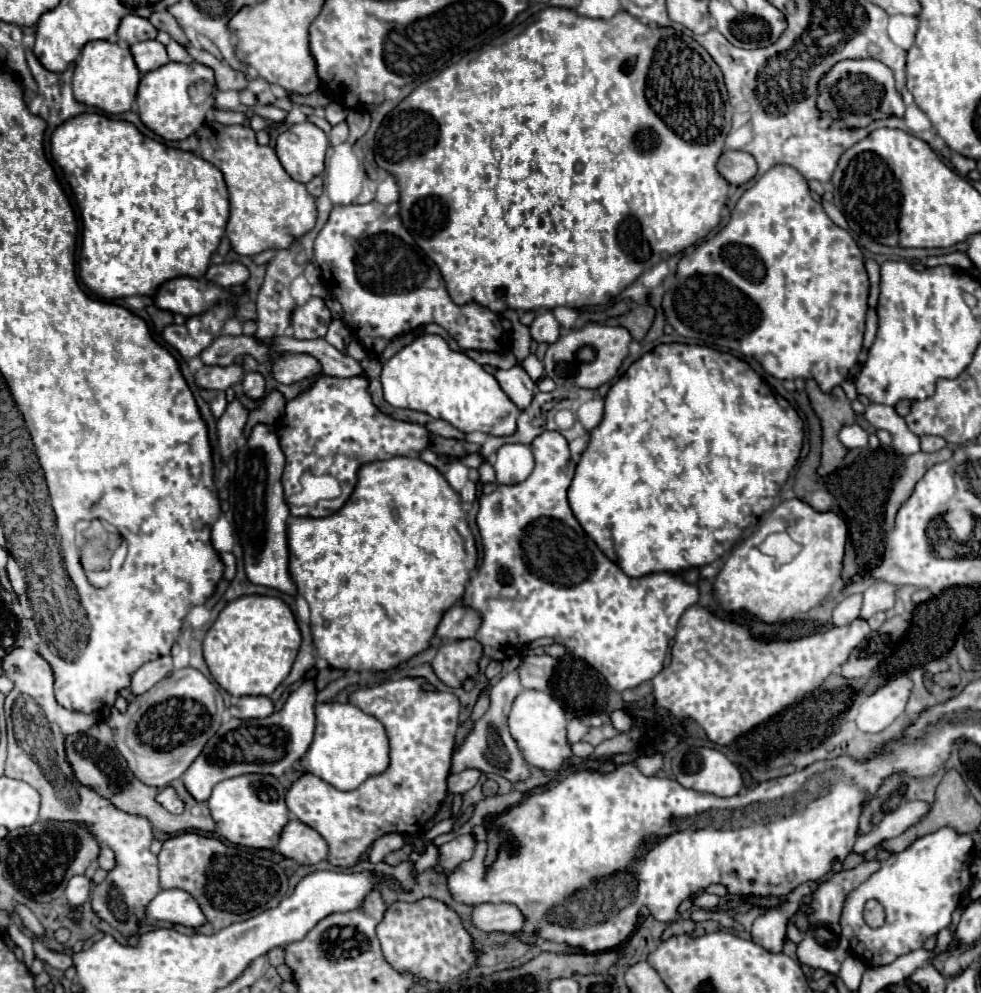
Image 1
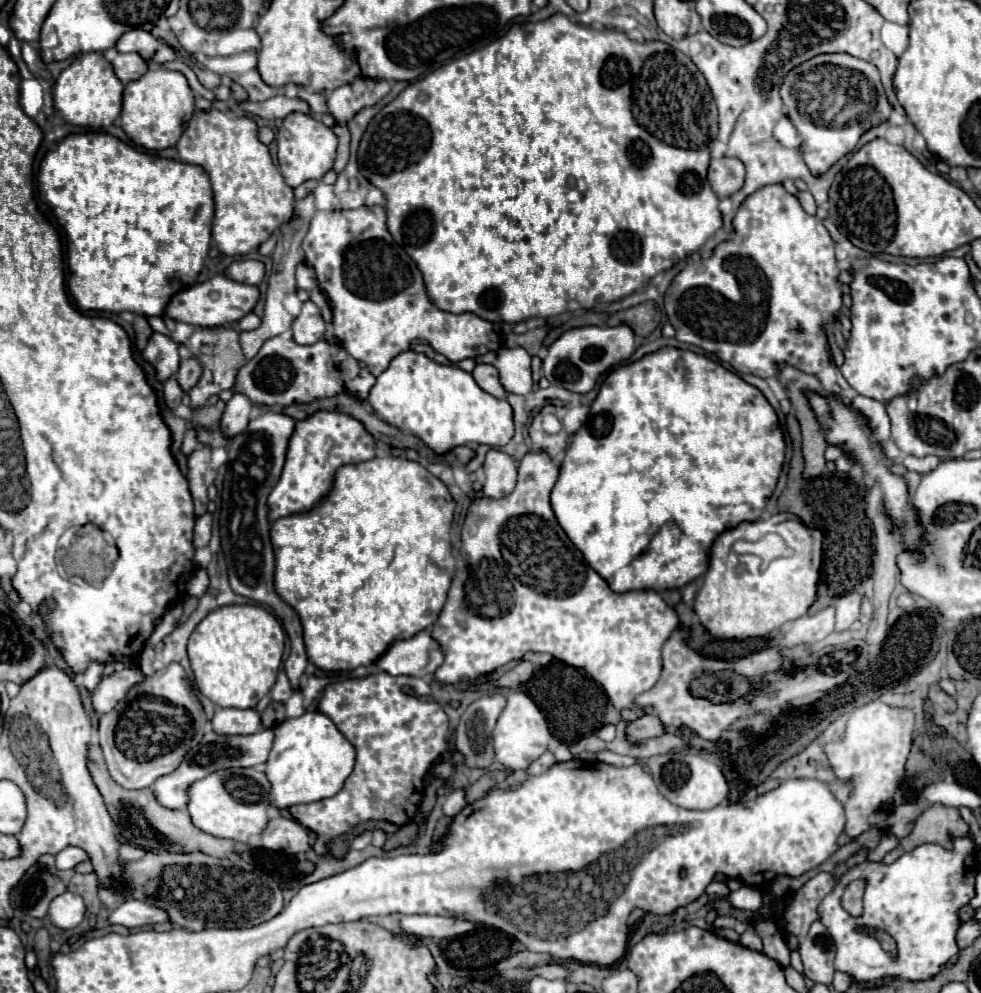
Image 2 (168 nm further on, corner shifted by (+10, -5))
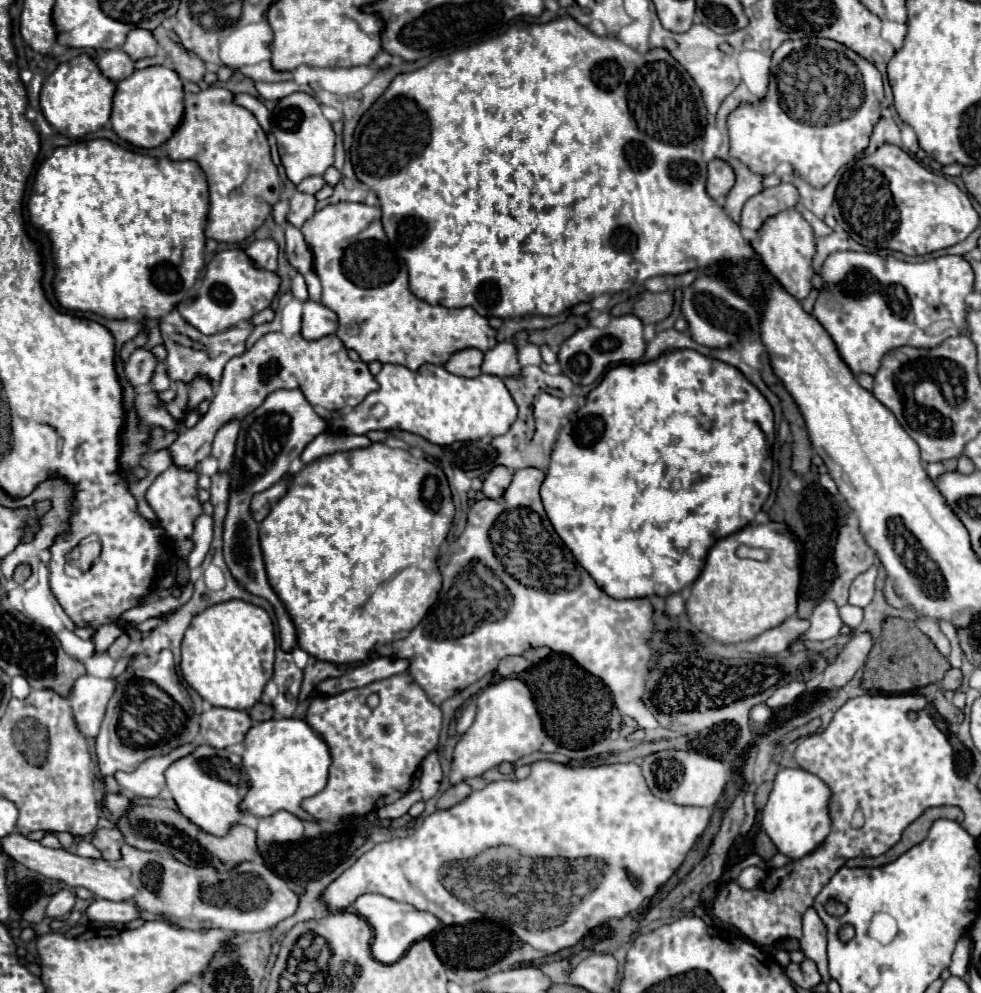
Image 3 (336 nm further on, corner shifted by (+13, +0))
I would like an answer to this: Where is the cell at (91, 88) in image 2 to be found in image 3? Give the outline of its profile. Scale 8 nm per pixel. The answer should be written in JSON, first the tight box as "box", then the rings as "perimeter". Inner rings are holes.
{"box":[40,54,114,138],"perimeter":[[[80,54],[70,62],[60,64],[42,84],[40,108],[48,124],[54,126],[62,136],[82,138],[90,132],[100,130],[108,122],[112,110],[112,94],[114,84],[100,74],[96,62],[88,54]]]}

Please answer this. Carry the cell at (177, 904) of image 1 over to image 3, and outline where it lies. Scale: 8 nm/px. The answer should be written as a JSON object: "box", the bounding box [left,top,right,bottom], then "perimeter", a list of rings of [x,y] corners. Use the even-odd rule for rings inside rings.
{"box":[86,900,140,924],"perimeter":[[[92,900],[86,908],[86,916],[92,922],[106,922],[106,924],[128,924],[140,916],[134,902],[112,902],[112,900]]]}

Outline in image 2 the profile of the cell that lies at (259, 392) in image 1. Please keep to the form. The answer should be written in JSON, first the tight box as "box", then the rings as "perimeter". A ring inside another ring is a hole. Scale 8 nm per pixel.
{"box":[221,391,253,439],"perimeter":[[[239,391],[233,393],[233,399],[227,403],[225,413],[223,413],[223,419],[221,419],[223,433],[229,439],[235,437],[239,431],[243,431],[243,427],[247,427],[251,409],[253,409],[253,405],[251,405],[251,401],[249,401],[247,395],[243,395]]]}

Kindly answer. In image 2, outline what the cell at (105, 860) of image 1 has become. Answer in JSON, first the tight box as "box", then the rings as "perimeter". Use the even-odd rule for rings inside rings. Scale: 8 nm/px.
{"box":[57,847,87,869],"perimeter":[[[67,847],[57,855],[57,869],[73,869],[81,861],[87,861],[87,853],[79,847]]]}

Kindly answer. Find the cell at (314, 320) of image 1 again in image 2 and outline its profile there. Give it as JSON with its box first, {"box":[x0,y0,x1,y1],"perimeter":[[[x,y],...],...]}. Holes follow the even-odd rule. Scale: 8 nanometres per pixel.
{"box":[291,301,325,345],"perimeter":[[[313,301],[303,303],[303,309],[291,327],[293,327],[293,339],[299,345],[317,343],[325,335],[325,321],[321,317],[319,307]]]}

